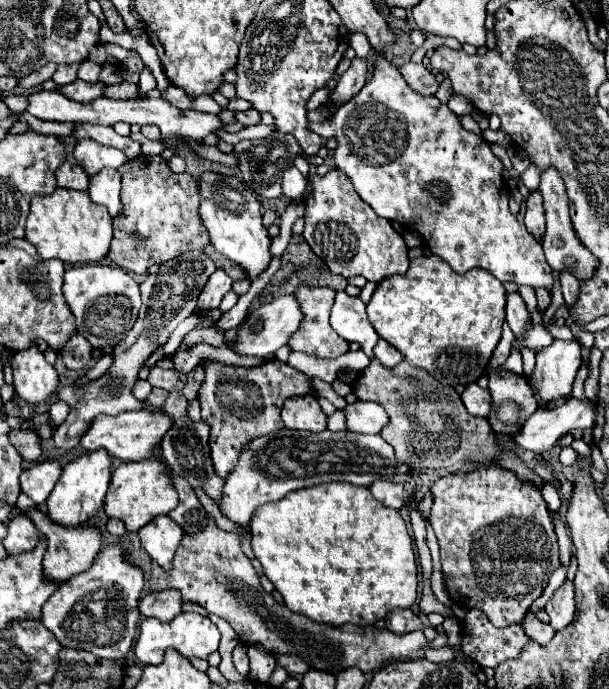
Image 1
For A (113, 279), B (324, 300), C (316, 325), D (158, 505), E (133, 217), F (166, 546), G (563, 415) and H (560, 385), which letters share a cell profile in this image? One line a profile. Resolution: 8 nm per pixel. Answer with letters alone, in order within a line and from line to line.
A
B C
D
E
F
G
H

